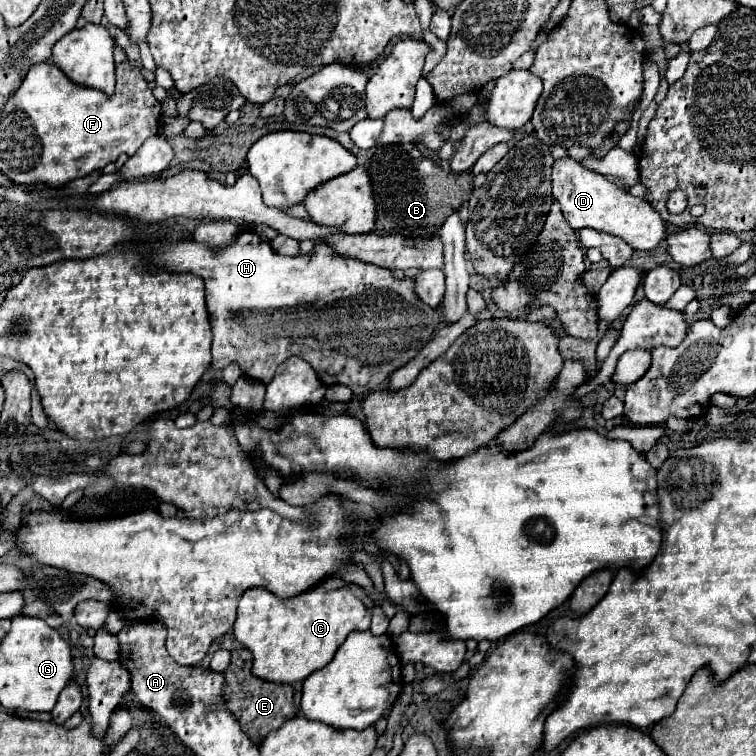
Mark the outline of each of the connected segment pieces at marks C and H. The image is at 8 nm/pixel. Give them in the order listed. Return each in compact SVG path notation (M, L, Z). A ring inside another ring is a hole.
M340 577L325 579L321 585L317 585L311 591L305 591L303 595L291 597L291 599L277 599L273 593L269 593L263 587L255 587L243 593L239 601L237 621L235 621L235 639L247 647L253 655L253 675L263 681L273 683L301 683L307 675L311 675L317 669L323 669L333 655L337 653L339 645L347 639L351 631L367 631L371 624L371 599L367 597L367 607L363 603L365 591L354 583L346 582Z
M241 231L227 247L217 251L205 243L187 239L161 247L161 251L151 255L151 261L169 273L195 273L203 277L213 329L213 369L225 369L227 365L237 363L245 377L261 383L269 383L277 365L295 355L315 369L325 387L341 383L347 385L353 395L363 395L375 391L395 369L415 357L423 345L429 343L439 325L439 311L415 297L413 279L397 281L391 271L357 259L339 257L325 243L315 243L313 251L307 255L285 257L275 253L257 233ZM315 299L327 299L327 311L297 309L299 303L315 303Z

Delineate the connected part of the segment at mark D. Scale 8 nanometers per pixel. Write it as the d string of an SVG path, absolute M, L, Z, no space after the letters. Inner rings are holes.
M557 159L553 165L553 197L561 203L563 215L573 229L591 227L601 233L617 235L633 249L651 251L667 235L667 225L661 215L643 199L631 197L625 189L615 187L607 177L585 169L575 159Z

